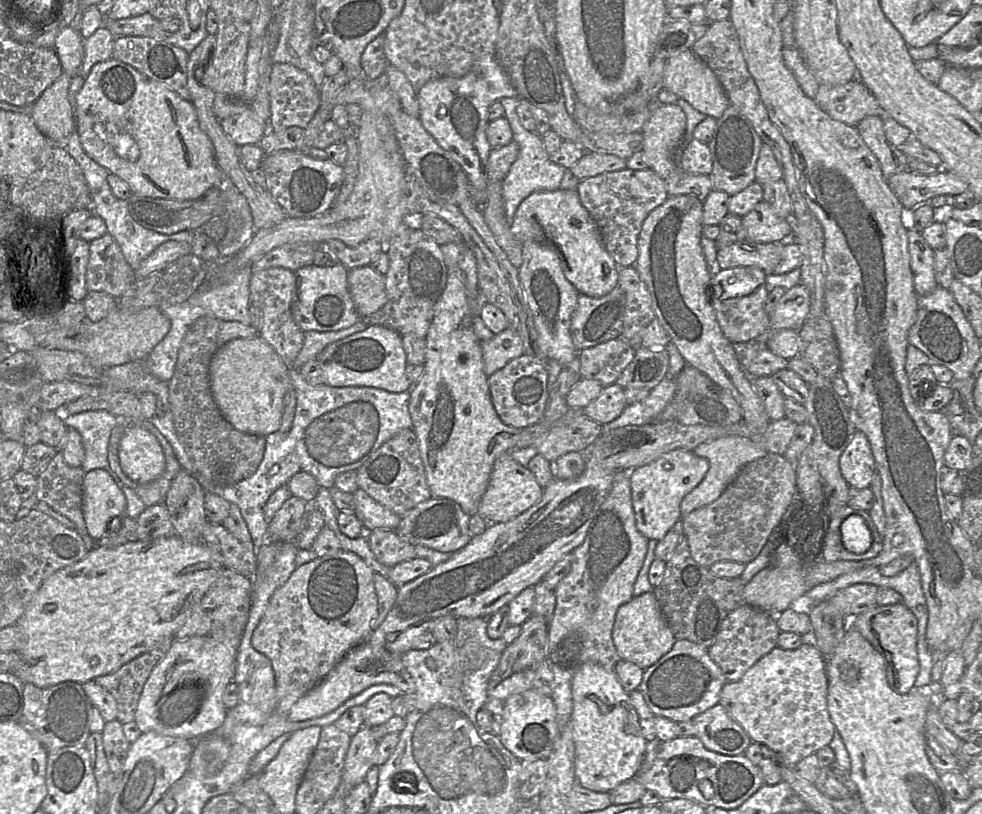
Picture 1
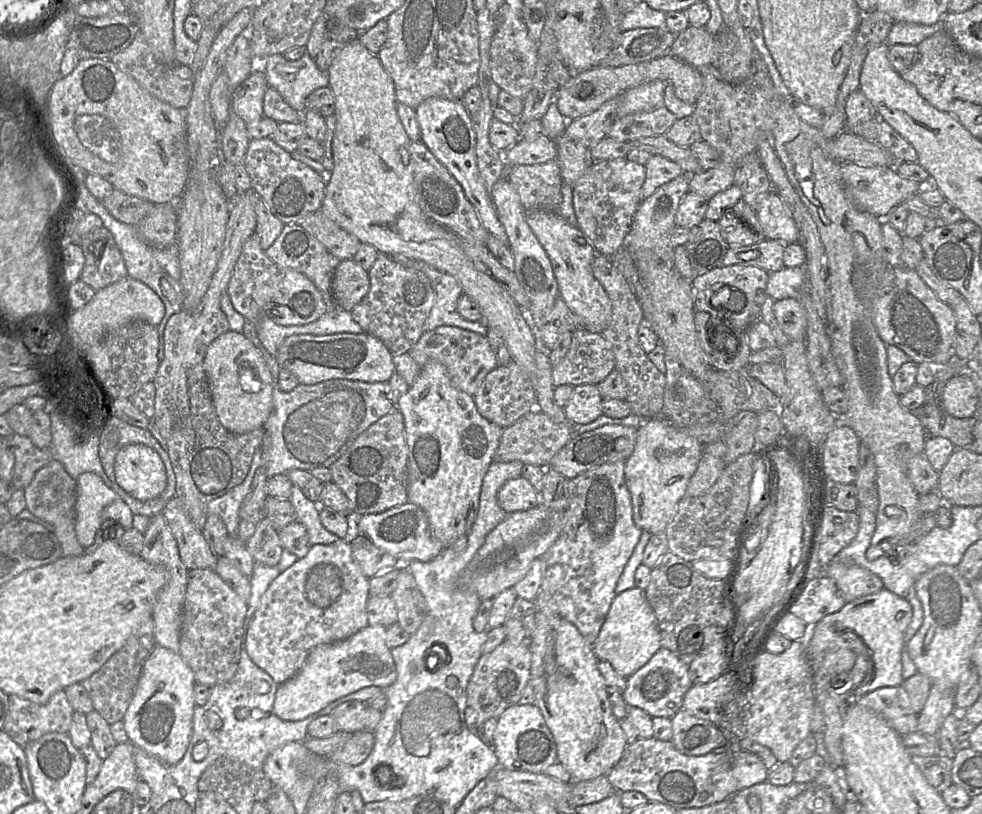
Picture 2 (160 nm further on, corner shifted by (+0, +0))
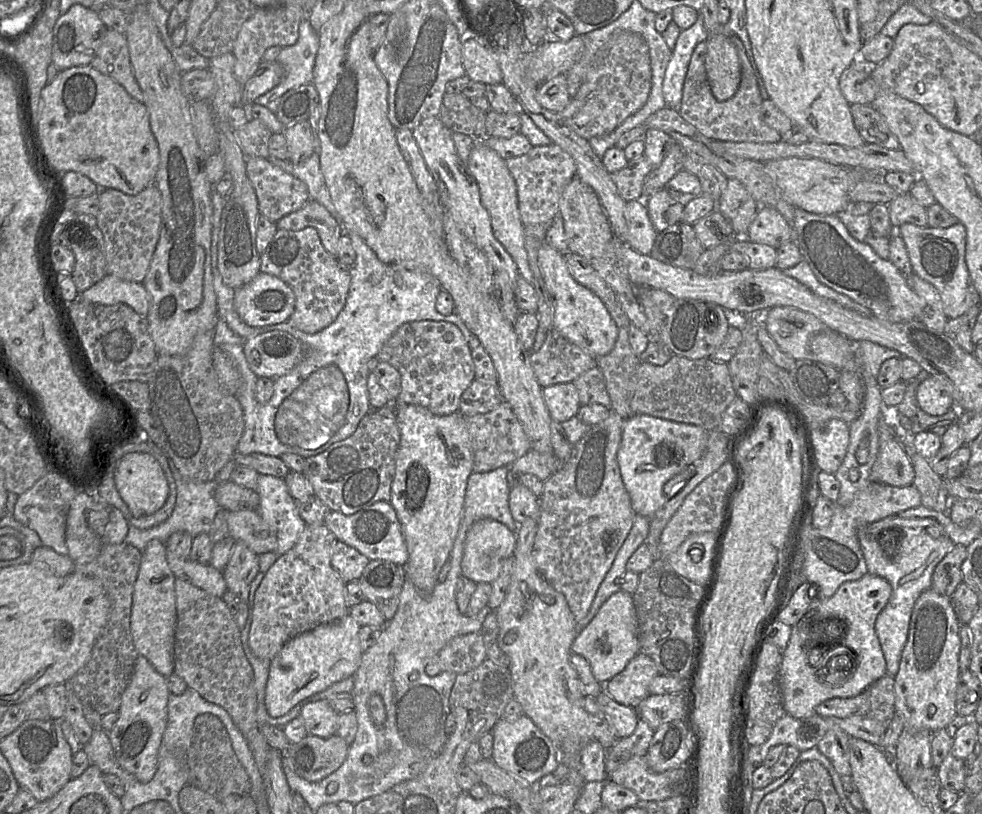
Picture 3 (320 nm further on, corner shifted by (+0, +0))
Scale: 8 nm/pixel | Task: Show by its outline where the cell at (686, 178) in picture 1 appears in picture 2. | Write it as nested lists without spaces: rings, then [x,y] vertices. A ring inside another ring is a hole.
[[[651,155],[644,166],[646,178],[641,189],[642,200],[653,194],[661,185],[684,174],[677,163],[660,155]]]

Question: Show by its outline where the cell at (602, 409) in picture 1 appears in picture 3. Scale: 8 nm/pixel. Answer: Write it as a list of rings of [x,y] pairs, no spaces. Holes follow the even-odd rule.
[[[572,382],[544,387],[542,394],[551,419],[560,423],[576,417],[581,407],[577,388]]]

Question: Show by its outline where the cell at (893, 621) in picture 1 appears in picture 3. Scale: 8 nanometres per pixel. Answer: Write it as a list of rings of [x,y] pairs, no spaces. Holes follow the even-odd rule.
[[[868,572],[857,580],[842,583],[831,597],[813,602],[811,608],[792,626],[790,639],[786,649],[782,652],[782,661],[778,668],[780,692],[786,714],[797,719],[813,716],[816,707],[822,702],[833,698],[853,698],[887,674],[886,661],[875,632],[875,622],[888,603],[891,594],[892,587],[884,578]],[[826,653],[833,656],[828,659],[829,662],[838,659],[837,655],[841,653],[852,653],[852,656],[845,666],[831,674],[834,677],[824,678],[826,676],[823,675],[824,670],[821,670],[821,676],[817,675],[814,660],[817,658],[823,660],[820,657]]]

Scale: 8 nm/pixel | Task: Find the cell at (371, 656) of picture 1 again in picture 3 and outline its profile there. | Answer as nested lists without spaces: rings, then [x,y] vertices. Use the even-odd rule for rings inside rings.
[[[351,616],[322,624],[289,640],[270,661],[265,705],[271,717],[287,714],[298,704],[331,685],[352,677],[360,666],[363,649],[359,638],[361,625]]]

